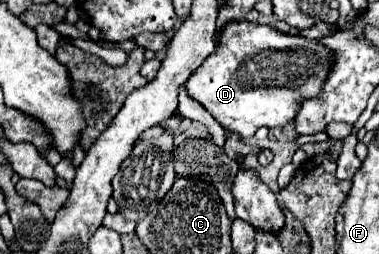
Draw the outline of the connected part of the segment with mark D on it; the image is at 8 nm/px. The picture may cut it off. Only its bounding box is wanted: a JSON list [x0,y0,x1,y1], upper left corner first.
[186,22,330,138]

